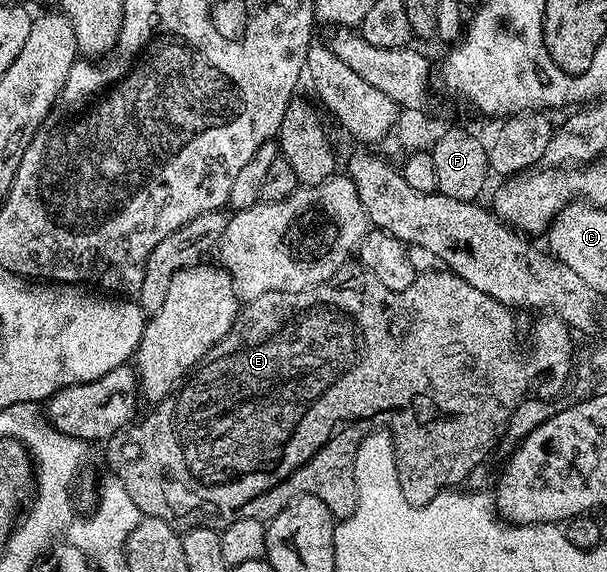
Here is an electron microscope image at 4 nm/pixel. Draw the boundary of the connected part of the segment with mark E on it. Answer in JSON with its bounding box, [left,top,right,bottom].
[108,266,537,526]

